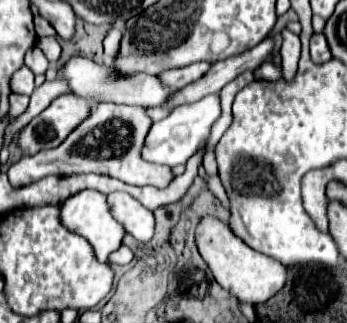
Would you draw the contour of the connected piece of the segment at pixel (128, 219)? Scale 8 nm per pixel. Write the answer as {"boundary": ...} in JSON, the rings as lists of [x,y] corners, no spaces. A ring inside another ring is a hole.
{"boundary":[[[108,193],[108,197],[114,217],[126,227],[126,231],[140,243],[150,243],[156,229],[154,213],[128,193]]]}

